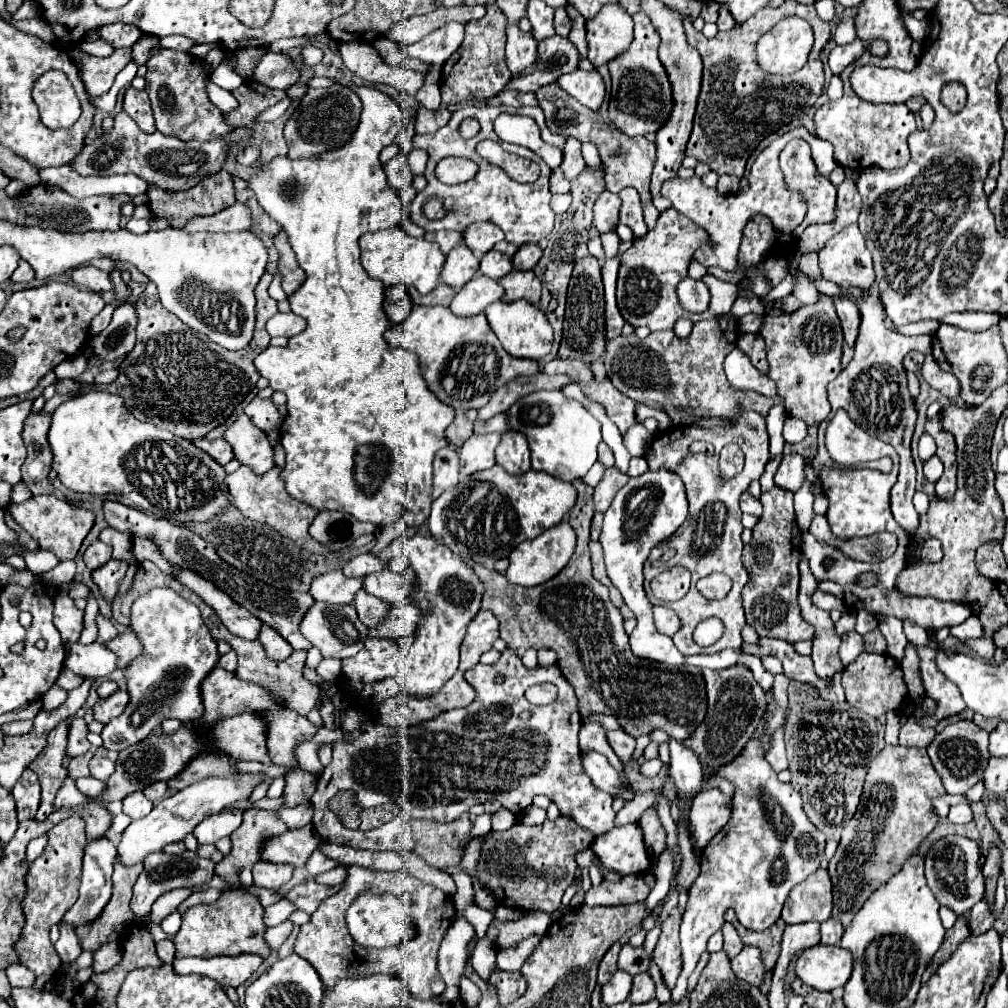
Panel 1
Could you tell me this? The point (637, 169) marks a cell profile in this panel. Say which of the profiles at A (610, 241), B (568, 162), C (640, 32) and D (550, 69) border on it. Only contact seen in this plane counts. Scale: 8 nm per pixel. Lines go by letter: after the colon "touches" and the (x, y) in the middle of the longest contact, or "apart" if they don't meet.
A: apart
B: touches (574, 137)
C: touches (626, 133)
D: touches (545, 85)

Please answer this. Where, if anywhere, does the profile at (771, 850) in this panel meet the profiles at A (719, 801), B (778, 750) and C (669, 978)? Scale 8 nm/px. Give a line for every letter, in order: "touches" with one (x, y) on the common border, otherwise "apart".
A: touches (724, 825)
B: touches (770, 765)
C: touches (680, 951)

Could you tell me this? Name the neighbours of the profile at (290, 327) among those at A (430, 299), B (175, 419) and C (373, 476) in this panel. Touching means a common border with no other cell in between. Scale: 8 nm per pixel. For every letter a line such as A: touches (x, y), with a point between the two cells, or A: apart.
A: apart
B: touches (267, 321)
C: touches (305, 321)

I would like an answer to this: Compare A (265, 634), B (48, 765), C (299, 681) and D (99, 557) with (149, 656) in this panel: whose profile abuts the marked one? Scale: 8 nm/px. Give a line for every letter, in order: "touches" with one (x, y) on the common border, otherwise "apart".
A: apart
B: apart
C: touches (212, 637)
D: apart

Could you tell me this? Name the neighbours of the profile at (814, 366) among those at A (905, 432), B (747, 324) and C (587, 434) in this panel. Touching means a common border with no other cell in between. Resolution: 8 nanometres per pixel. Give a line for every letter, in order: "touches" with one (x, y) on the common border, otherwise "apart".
A: touches (827, 397)
B: touches (761, 324)
C: apart

